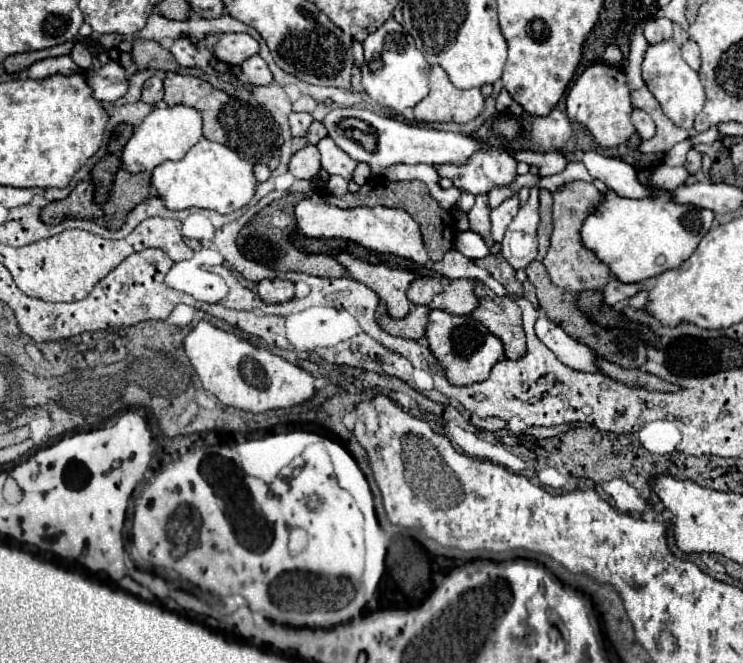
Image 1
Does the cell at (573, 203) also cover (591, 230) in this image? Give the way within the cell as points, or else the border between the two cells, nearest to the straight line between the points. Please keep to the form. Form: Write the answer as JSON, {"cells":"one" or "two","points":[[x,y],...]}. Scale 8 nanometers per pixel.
{"cells":"two","points":[[597,203],[592,211],[588,211],[587,218],[584,219],[583,225],[579,230],[580,241],[587,249]]}

